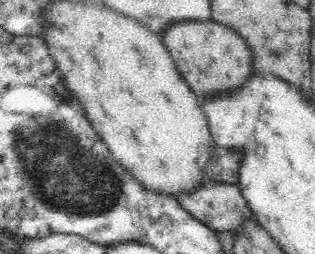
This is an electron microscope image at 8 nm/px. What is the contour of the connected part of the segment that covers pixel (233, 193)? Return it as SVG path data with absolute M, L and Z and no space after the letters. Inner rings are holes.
M205 179L191 194L180 194L175 197L181 208L187 211L196 221L203 223L211 230L235 231L242 227L242 222L252 218L247 202L238 189L237 184L225 185Z

